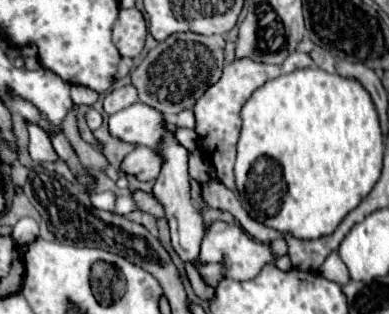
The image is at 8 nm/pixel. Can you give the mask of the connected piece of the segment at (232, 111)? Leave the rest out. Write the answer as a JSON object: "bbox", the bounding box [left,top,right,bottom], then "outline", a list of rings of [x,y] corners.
{"bbox":[193,57,281,189],"outline":[[[249,57],[243,59],[233,59],[231,63],[225,63],[221,79],[211,85],[195,103],[193,113],[195,113],[195,133],[199,137],[199,145],[209,161],[213,179],[217,179],[221,185],[227,189],[235,189],[235,175],[233,175],[233,165],[235,165],[235,145],[239,139],[241,131],[241,117],[239,111],[245,105],[245,101],[251,97],[251,93],[261,87],[265,81],[271,77],[279,77],[281,69],[279,65],[269,65],[269,63],[257,63]]]}

